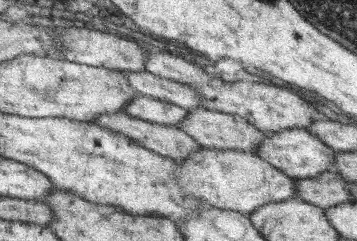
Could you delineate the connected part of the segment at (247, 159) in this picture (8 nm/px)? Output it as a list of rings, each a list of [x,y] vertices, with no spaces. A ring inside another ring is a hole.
[[[205,148],[192,153],[182,161],[181,187],[194,197],[204,199],[211,206],[233,210],[246,215],[268,203],[277,203],[296,197],[298,183],[278,167],[254,152]]]

